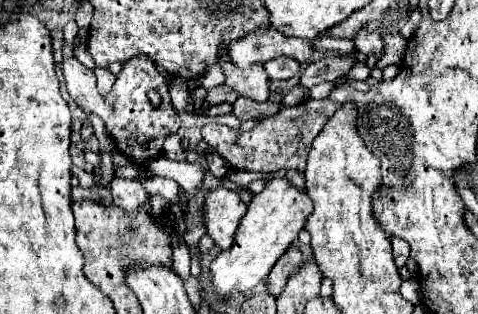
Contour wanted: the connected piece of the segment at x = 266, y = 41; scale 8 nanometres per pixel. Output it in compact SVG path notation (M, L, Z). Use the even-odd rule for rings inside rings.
M274 28L256 30L254 34L230 44L230 58L240 68L248 68L250 64L266 62L278 56L290 56L300 64L306 64L312 52L312 40L284 36Z

